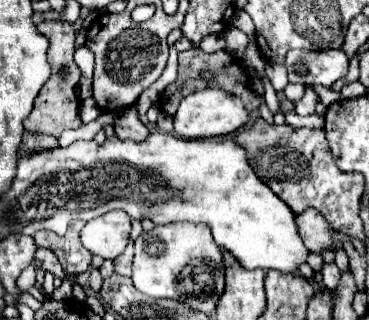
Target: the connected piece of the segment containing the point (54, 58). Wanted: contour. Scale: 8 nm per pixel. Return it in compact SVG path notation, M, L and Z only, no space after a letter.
M50 20L50 22L42 22L38 24L38 32L42 32L48 40L50 40L50 48L48 48L48 62L52 68L50 78L46 80L46 84L42 86L40 94L36 96L34 108L30 112L30 116L24 120L24 128L26 132L32 134L48 134L54 138L60 138L64 128L78 128L82 126L80 120L80 98L76 94L76 86L80 80L80 68L74 62L74 28L68 22L60 22L60 20Z

